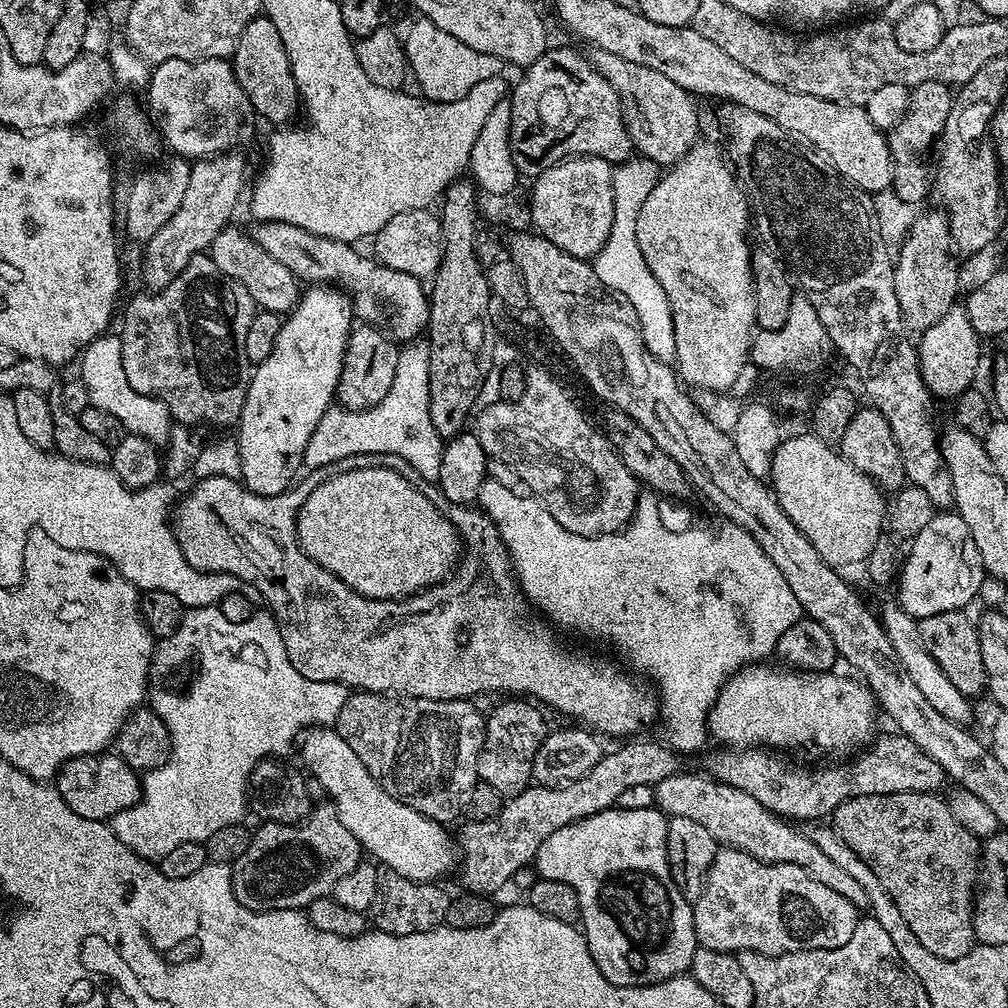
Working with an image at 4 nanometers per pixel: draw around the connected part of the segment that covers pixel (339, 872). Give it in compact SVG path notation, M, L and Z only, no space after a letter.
M330 802L317 803L306 822L264 822L259 827L257 832L251 833L246 850L242 850L242 858L231 865L234 898L251 912L307 909L310 902L332 896L338 880L362 863L358 838L342 826L336 808Z

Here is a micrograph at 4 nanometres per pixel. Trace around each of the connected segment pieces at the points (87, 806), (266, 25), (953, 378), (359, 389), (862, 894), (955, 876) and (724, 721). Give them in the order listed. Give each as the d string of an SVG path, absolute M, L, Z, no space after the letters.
M105 750L96 752L93 756L79 756L61 764L54 777L54 787L62 802L66 802L66 806L70 806L74 814L108 822L114 814L139 804L142 780L137 769L131 768L119 754Z
M263 14L256 16L246 26L246 30L242 30L242 34L238 38L238 46L232 51L230 63L234 74L238 78L238 86L242 86L246 98L250 98L252 111L259 119L261 116L262 119L276 124L272 126L284 126L297 119L295 116L298 116L302 108L300 92L297 90L296 83L292 77L290 58L286 58L286 50L282 46L282 38L278 35L274 22L270 22L268 16Z
M954 306L938 318L934 326L930 326L918 336L918 359L920 362L920 378L925 389L933 396L951 401L961 396L967 388L977 383L976 371L980 368L980 344L982 337L976 333L966 310L962 306Z
M357 323L348 334L342 372L336 386L335 403L352 412L361 412L378 406L378 402L382 402L382 398L386 398L386 394L390 394L394 373L398 371L399 357L400 348L384 333L378 331L372 324Z
M681 770L654 785L654 802L668 817L689 818L701 823L721 845L748 852L763 864L796 864L806 870L809 876L815 876L822 886L830 886L830 890L842 894L858 910L868 908L866 890L858 878L846 874L846 870L840 869L826 854L822 854L811 835L799 832L796 829L799 827L793 823L772 815L766 806L762 806L762 802L750 798L746 790L713 780L707 774L699 776L696 772Z
M918 791L852 796L850 799L844 800L832 813L830 826L834 833L836 833L836 836L863 860L869 870L869 875L875 880L875 883L880 884L890 894L891 900L895 902L895 906L898 908L901 923L911 930L911 934L915 940L924 949L929 950L930 954L934 954L935 957L942 958L944 961L952 961L954 958L964 957L974 946L975 936L972 928L972 906L980 872L980 844L975 836L956 822L954 816L952 816L949 803L944 798L943 800L940 798L942 797L937 793Z
M764 662L749 664L720 687L716 703L708 713L708 731L713 741L721 740L724 743L721 745L736 750L763 746L768 750L816 747L820 752L848 752L867 745L873 739L872 723L878 717L878 705L867 684L851 675L835 676L829 670L802 672L785 670L780 666L767 668L768 666Z

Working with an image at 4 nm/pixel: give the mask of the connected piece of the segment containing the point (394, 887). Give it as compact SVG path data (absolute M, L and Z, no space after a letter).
M383 866L377 867L376 872L377 888L370 909L370 924L375 931L405 936L429 932L444 924L452 896L439 888L439 883L402 878L402 874Z

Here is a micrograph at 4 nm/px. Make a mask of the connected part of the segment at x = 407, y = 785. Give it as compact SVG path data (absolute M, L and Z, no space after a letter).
M356 690L342 706L334 727L342 738L346 738L346 743L354 749L354 754L362 758L362 766L370 770L386 794L398 798L398 802L406 802L406 806L426 814L426 818L448 826L459 812L461 815L472 787L478 783L476 767L484 741L486 716L472 704L475 703L468 698L435 700Z

